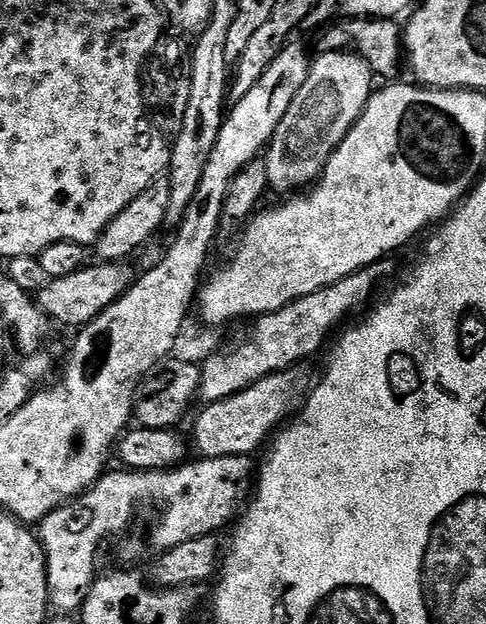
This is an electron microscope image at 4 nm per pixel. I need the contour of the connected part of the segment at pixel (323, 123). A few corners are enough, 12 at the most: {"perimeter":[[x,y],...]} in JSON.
{"perimeter":[[319,53],[264,151],[267,187],[317,183],[376,75]]}

